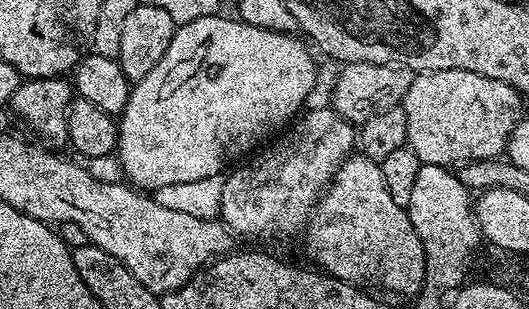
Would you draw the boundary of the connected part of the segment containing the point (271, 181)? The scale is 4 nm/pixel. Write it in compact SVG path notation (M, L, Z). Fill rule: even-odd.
M331 108L310 110L301 113L283 133L273 137L267 145L257 149L247 161L240 164L245 166L237 165L231 171L233 174L224 178L218 218L233 235L257 238L260 242L272 242L275 238L292 238L295 234L297 237L308 225L308 219L312 217L312 211L315 210L316 203L320 201L324 191L331 186L332 177L336 175L336 167L353 153L358 142L357 127Z

